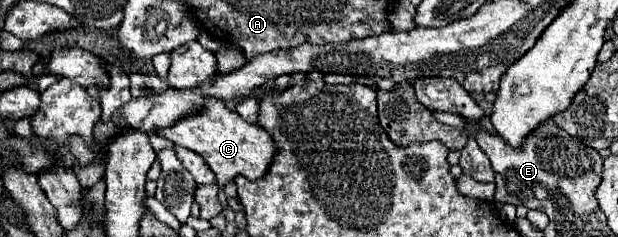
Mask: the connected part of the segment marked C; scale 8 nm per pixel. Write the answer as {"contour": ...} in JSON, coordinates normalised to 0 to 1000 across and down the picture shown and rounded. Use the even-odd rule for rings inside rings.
{"contour":[[[351,414],[338,430],[338,447],[332,456],[332,481],[296,498],[293,515],[286,515],[286,532],[273,532],[270,549],[251,549],[251,565],[277,591],[283,616],[306,624],[319,641],[322,658],[328,658],[328,675],[338,692],[338,709],[345,717],[351,751],[356,793],[353,831],[362,882],[371,882],[369,840],[361,797],[364,768],[377,759],[383,734],[403,759],[422,751],[432,726],[442,641],[445,641],[439,574],[422,532],[396,515],[380,464],[371,464],[361,430],[351,430]]]}

